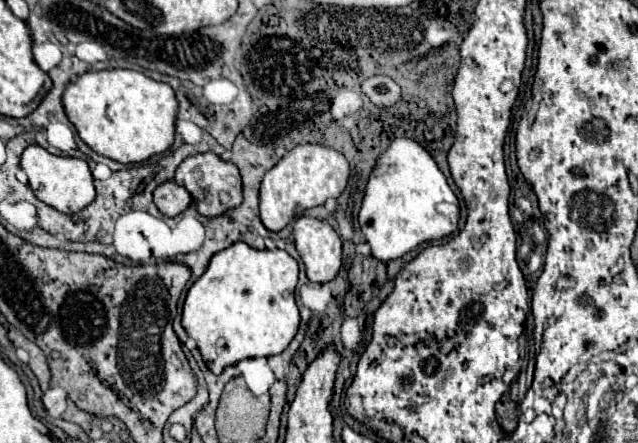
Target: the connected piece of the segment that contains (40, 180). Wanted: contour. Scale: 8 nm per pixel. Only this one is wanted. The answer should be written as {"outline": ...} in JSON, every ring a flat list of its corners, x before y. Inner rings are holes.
{"outline":[[29,144,21,154,21,168,25,170,25,174,29,178,29,188,33,190,33,194,41,202,57,208,59,212,75,214,77,210,83,210,85,206,89,206,89,202,93,202,93,198,95,198,93,176,83,158,55,156,55,154,47,152,45,148,41,148,39,144]]}

